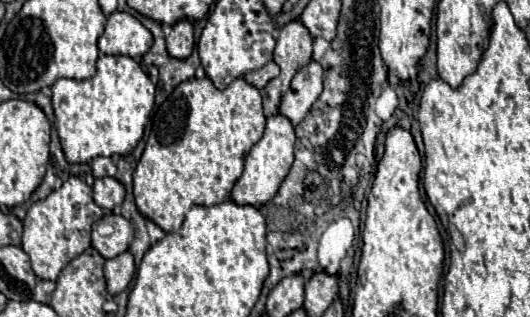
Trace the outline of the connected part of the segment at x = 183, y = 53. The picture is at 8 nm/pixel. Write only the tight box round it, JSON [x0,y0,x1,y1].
[166,20,194,58]

